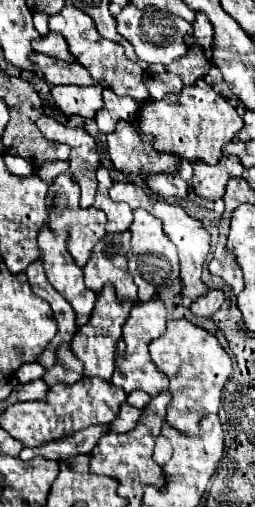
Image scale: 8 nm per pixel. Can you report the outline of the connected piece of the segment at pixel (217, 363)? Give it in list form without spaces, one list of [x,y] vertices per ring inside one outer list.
[[[187,320],[167,322],[163,336],[151,340],[151,358],[155,366],[169,378],[171,402],[167,406],[167,422],[183,434],[195,436],[199,432],[199,420],[207,414],[217,414],[221,402],[221,390],[231,374],[231,358],[221,348],[215,336],[207,330],[193,326]]]

